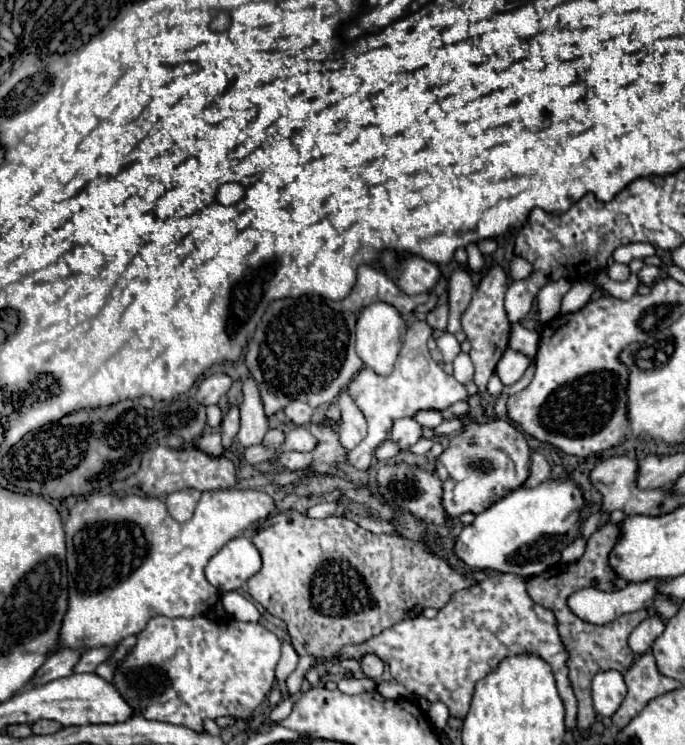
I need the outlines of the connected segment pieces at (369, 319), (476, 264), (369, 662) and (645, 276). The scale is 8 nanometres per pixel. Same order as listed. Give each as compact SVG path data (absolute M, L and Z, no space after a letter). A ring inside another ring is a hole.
M373 302L363 308L359 320L357 320L357 354L365 362L365 366L373 368L377 374L389 374L393 370L393 364L397 360L399 350L405 342L405 320L393 308L385 302Z
M469 244L467 246L467 254L469 254L469 270L473 270L473 272L481 272L483 270L483 254L479 252L479 248L477 248L477 244Z
M369 652L369 654L365 654L365 656L361 658L361 670L363 670L363 674L365 674L367 678L377 680L377 678L381 678L381 674L383 674L383 662L381 662L379 656L373 656L373 654Z
M643 266L639 272L639 280L647 286L651 286L659 278L659 268L657 266Z

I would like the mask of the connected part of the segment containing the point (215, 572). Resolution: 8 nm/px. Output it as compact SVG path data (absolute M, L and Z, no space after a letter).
M245 536L229 540L205 566L205 578L219 592L241 588L261 568L259 550Z

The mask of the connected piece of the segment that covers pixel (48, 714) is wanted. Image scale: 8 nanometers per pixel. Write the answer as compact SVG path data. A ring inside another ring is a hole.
M71 674L47 682L37 688L29 688L1 704L1 714L7 724L33 724L41 718L55 720L61 726L83 726L83 724L113 724L123 722L133 716L131 706L121 698L121 694L97 674Z

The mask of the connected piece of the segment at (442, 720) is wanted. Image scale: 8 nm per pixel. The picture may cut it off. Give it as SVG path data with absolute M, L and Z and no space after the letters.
M441 702L431 704L431 708L429 708L427 714L429 714L429 720L431 720L431 724L433 724L435 728L445 728L447 718L449 718L449 710L447 710L445 704L441 704Z

